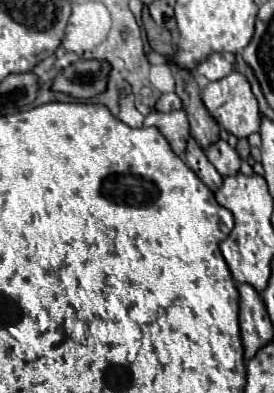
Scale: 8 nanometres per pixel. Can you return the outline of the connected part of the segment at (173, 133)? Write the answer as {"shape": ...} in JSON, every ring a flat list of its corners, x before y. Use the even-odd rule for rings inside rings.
{"shape":[[172,110,172,112,150,112,144,118,144,126,156,126,164,138,170,142,172,150,184,158,186,152,186,140,190,138,190,128,188,128,188,118,184,110]]}

